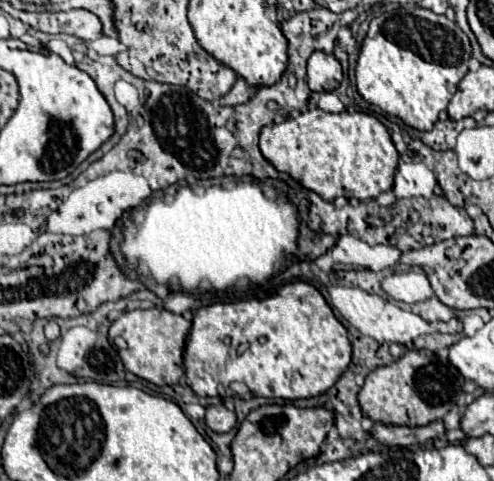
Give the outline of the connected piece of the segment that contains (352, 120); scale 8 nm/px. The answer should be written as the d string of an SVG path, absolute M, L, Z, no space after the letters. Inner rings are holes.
M310 108L306 112L300 112L294 118L286 118L278 124L264 126L260 132L260 152L278 172L290 174L296 182L316 192L324 200L334 200L338 196L358 198L358 200L378 198L378 194L388 192L392 188L392 178L398 164L398 152L384 124L370 114L356 112L356 110L328 114L320 108Z

